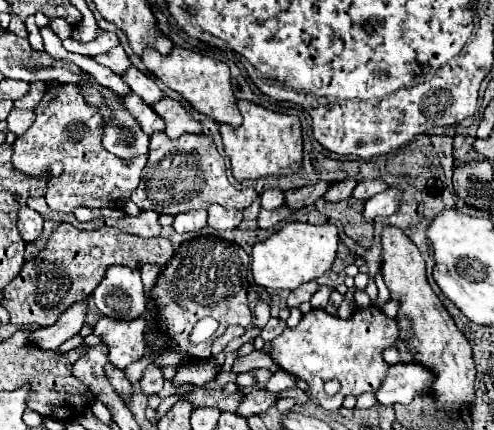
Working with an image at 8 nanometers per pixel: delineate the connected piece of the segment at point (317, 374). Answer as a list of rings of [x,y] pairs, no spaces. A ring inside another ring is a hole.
[[[377,306],[357,308],[349,320],[331,316],[325,310],[311,310],[295,328],[283,330],[283,334],[273,340],[271,358],[277,360],[285,372],[305,380],[311,386],[311,396],[317,398],[325,410],[337,410],[345,396],[359,396],[379,388],[389,368],[389,364],[383,362],[381,352],[387,346],[395,346],[397,340],[399,332],[395,318],[387,318]],[[333,378],[341,382],[341,390],[335,396],[327,396],[323,384]]]

